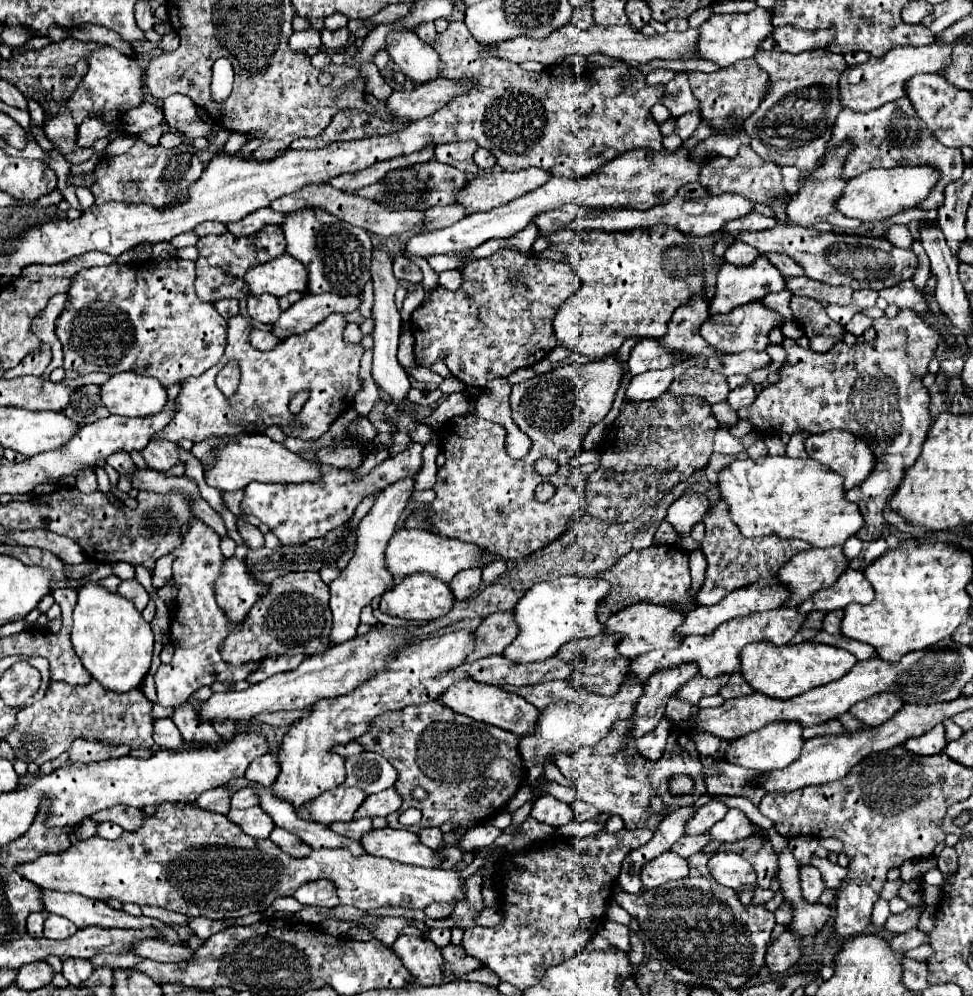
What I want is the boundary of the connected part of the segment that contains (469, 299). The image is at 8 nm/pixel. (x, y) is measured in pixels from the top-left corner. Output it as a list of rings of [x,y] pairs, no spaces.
[[[509,249],[495,251],[485,259],[465,265],[461,269],[461,277],[463,283],[457,291],[449,291],[441,285],[431,291],[429,299],[413,311],[411,329],[415,337],[415,363],[421,367],[431,367],[435,361],[439,361],[441,351],[447,351],[445,365],[449,367],[451,375],[469,387],[483,387],[495,377],[507,377],[517,369],[531,367],[545,359],[559,343],[553,333],[555,313],[567,301],[567,297],[581,287],[569,263],[527,257]]]

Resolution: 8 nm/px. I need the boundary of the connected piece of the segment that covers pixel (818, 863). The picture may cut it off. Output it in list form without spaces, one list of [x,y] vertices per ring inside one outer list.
[[[813,857],[811,865],[815,865],[821,875],[823,875],[823,881],[827,883],[827,887],[839,887],[843,883],[843,879],[847,877],[847,869],[843,869],[841,865],[837,863],[831,863],[829,859],[819,859],[819,857]]]

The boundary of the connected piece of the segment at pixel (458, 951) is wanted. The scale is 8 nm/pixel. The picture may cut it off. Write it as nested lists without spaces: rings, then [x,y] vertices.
[[[445,945],[443,947],[443,957],[445,957],[445,967],[447,971],[461,975],[461,973],[469,973],[479,969],[483,963],[479,963],[479,959],[469,959],[469,955],[463,955],[463,945]]]

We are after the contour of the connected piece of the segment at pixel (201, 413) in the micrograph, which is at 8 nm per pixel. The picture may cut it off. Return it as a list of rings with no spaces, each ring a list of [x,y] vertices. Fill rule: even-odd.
[[[331,313],[315,329],[287,337],[279,341],[269,351],[259,351],[251,347],[249,319],[237,315],[227,321],[227,347],[221,361],[207,369],[199,377],[185,379],[181,383],[181,393],[177,397],[179,409],[171,423],[155,433],[155,439],[169,439],[179,443],[181,439],[191,439],[193,443],[211,437],[227,437],[237,433],[263,433],[271,425],[279,425],[287,437],[297,437],[303,441],[319,439],[331,423],[353,403],[353,395],[361,389],[359,383],[359,361],[363,357],[361,345],[347,345],[343,341],[343,329],[347,321],[341,313]],[[227,361],[239,361],[241,383],[235,395],[225,397],[217,385],[215,377]],[[307,389],[311,395],[303,405],[301,413],[293,417],[289,413],[291,397]]]

